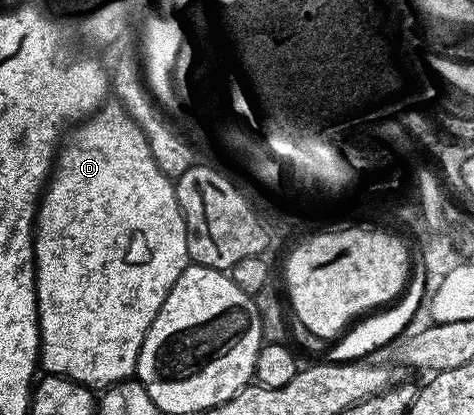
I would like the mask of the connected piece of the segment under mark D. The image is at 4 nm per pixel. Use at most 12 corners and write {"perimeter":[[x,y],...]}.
{"perimeter":[[102,107],[37,206],[40,368],[136,374],[190,264],[174,182]]}

